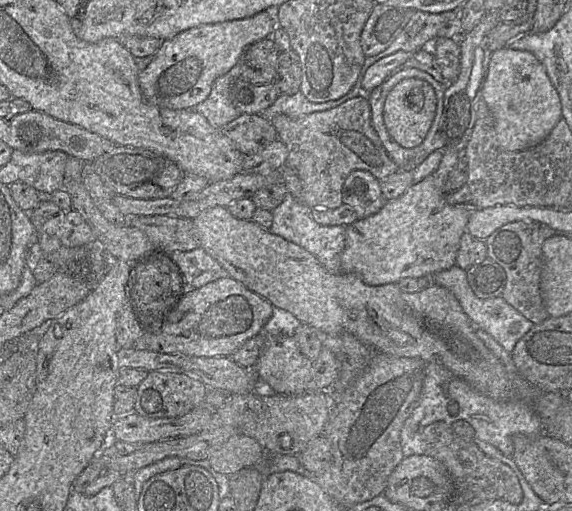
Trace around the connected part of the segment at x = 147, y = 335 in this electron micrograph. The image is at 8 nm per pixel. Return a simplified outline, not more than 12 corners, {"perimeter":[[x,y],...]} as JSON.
{"perimeter":[[231,277],[185,293],[134,347],[231,357],[274,306]]}

